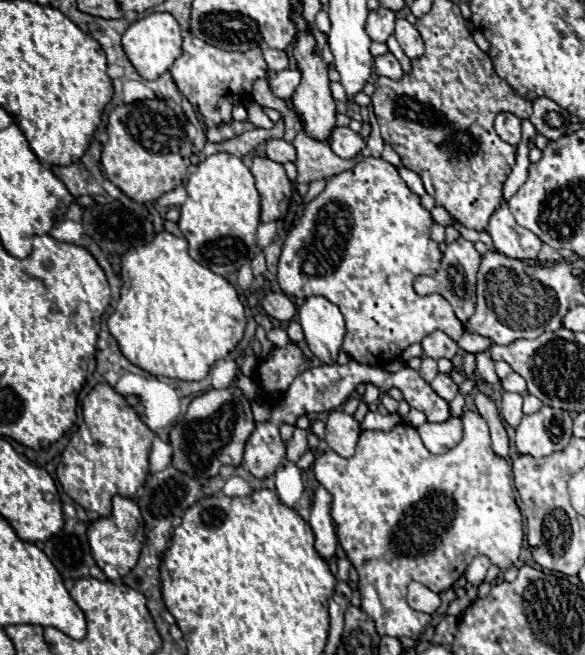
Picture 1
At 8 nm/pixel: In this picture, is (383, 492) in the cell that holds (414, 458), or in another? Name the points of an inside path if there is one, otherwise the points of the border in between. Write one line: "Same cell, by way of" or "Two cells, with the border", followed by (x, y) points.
Same cell, by way of (385, 475)

